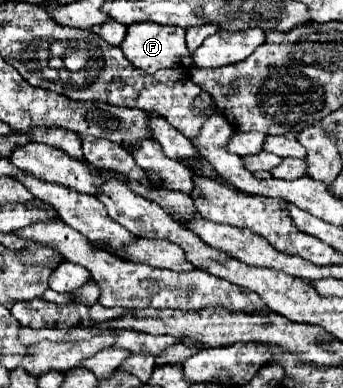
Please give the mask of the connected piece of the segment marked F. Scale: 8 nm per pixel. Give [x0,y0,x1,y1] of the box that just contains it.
[121,22,193,74]

